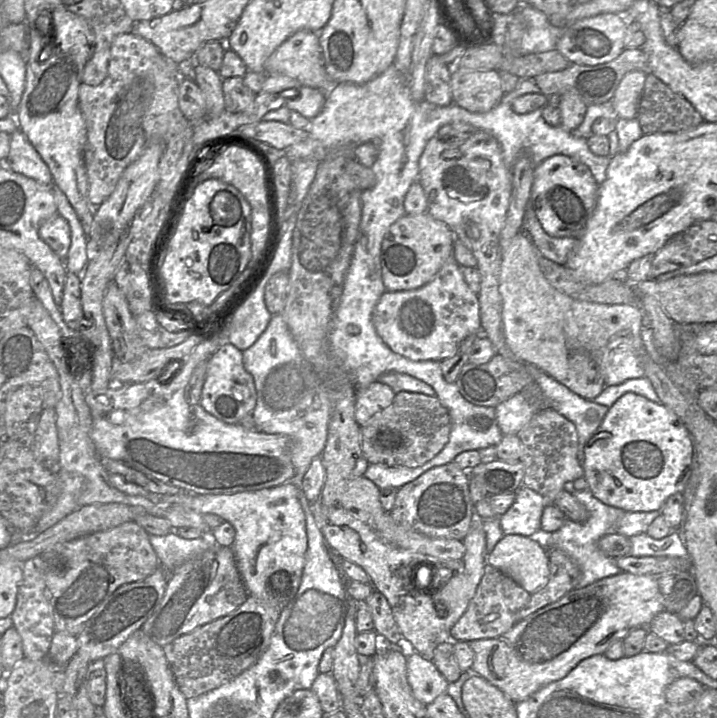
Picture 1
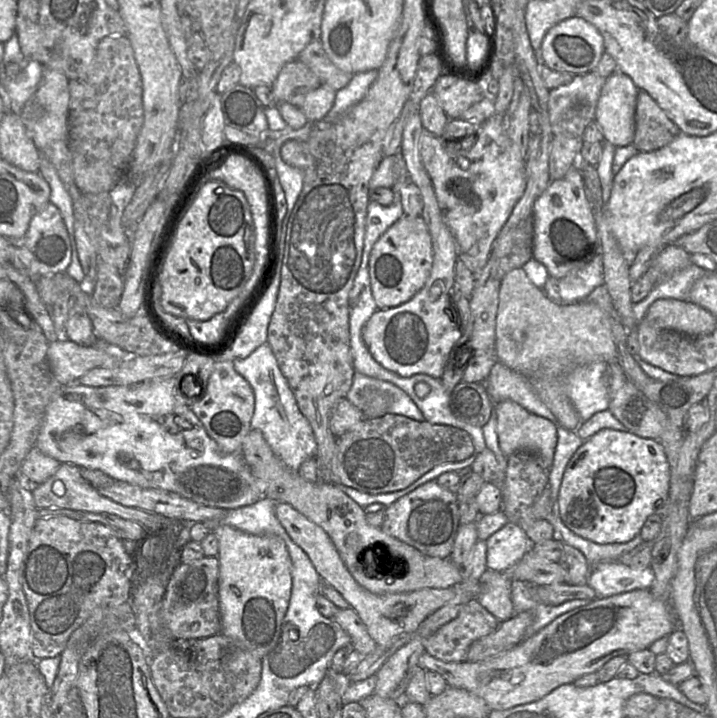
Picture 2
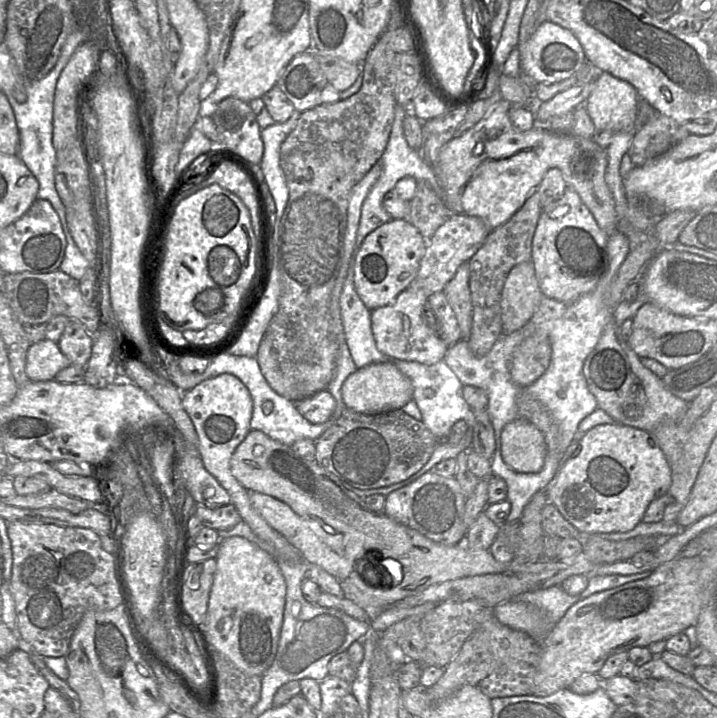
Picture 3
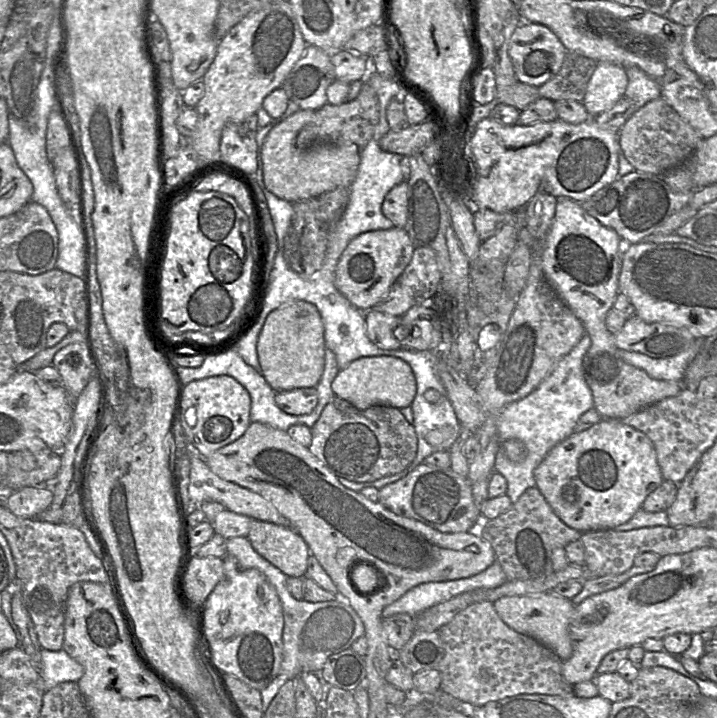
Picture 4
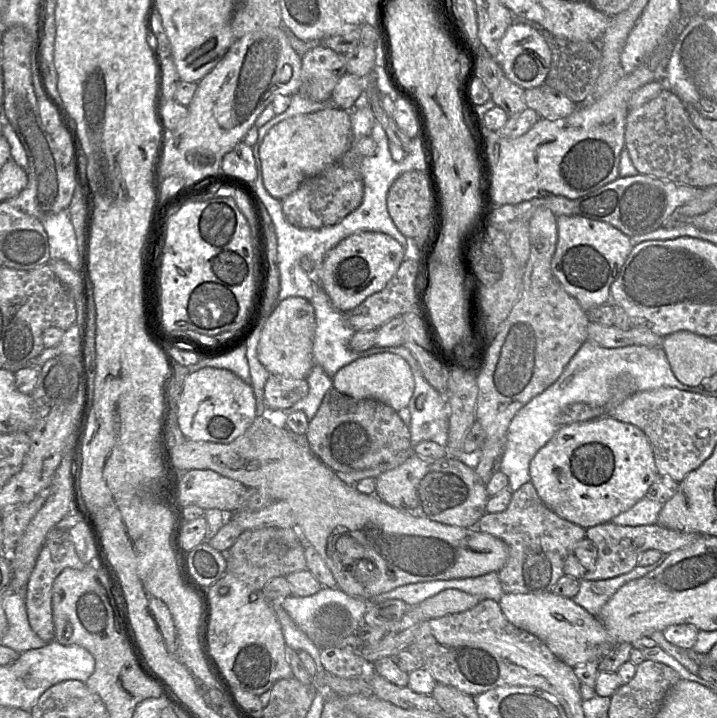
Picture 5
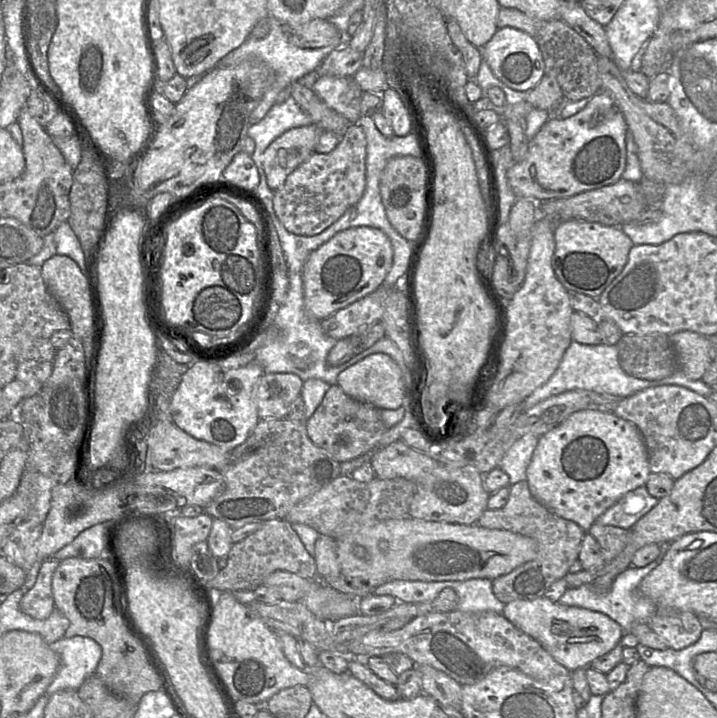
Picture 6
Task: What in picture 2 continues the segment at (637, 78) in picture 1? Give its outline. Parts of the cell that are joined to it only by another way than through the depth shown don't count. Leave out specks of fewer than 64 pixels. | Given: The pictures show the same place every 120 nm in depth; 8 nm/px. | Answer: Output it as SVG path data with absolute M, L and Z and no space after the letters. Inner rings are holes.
M618 71L606 78L601 89L595 120L605 141L615 147L633 143L637 94L632 79Z

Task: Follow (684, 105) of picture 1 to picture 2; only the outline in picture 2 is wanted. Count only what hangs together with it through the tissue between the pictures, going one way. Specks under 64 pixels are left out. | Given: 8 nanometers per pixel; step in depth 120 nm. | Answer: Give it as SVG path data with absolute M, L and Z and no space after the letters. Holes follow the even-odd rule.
M638 90L633 138L635 148L643 152L653 151L666 146L679 134L679 128L655 100L647 92Z

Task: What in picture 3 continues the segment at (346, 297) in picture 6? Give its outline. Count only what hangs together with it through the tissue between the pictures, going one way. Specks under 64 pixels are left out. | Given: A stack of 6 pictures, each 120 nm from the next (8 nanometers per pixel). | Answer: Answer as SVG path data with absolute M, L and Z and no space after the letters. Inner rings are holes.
M391 219L369 233L361 243L356 253L354 249L354 287L359 298L369 310L372 311L373 309L391 303L410 285L418 272L421 259L425 254L426 246L427 240L408 219Z

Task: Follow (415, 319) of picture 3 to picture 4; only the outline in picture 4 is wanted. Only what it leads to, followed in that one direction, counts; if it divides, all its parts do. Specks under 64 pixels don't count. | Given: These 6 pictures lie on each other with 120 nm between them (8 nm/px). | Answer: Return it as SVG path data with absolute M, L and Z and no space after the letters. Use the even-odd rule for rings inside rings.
M376 309L365 312L367 337L381 349L394 350L401 348L394 335L400 317Z

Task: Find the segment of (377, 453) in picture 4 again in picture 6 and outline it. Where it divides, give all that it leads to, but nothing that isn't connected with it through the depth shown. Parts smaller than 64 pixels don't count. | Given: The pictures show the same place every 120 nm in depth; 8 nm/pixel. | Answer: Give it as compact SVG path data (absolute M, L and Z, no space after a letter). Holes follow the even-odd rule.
M330 385L320 405L305 421L305 426L311 441L340 462L341 474L346 476L371 462L381 437L389 429L380 417L379 408L351 398L338 385ZM352 459L350 463L345 462Z

